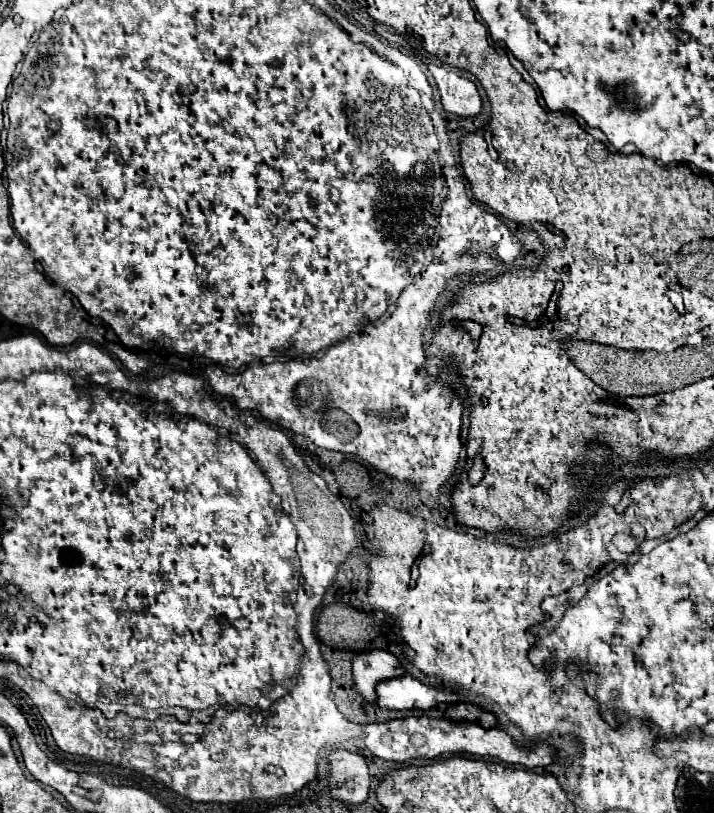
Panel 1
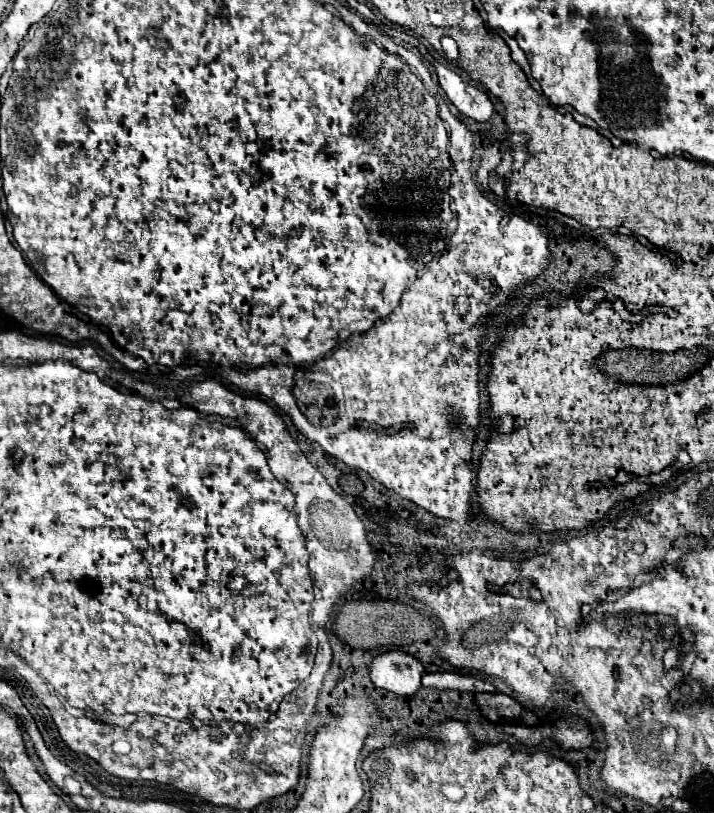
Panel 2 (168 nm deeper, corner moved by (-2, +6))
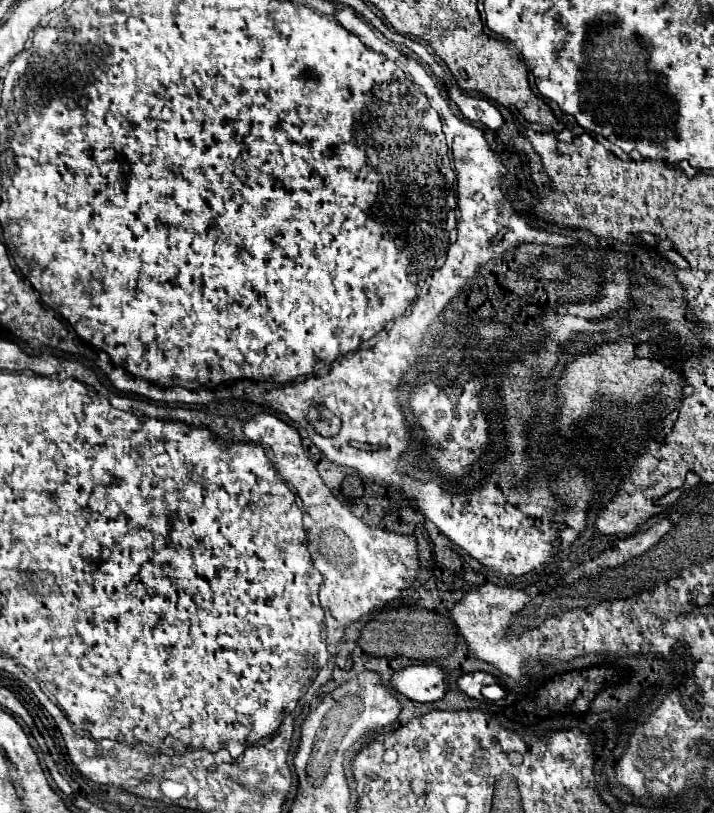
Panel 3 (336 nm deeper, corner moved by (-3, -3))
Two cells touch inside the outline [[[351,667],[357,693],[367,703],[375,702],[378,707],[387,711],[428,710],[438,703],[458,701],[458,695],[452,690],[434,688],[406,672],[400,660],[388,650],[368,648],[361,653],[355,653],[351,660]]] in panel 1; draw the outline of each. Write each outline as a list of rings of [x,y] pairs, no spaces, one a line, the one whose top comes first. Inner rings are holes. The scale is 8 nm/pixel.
[[[369,648],[361,653],[355,653],[351,667],[354,687],[367,703],[375,702],[375,688],[379,681],[400,677],[406,672],[393,653]]]
[[[408,672],[379,681],[375,690],[375,704],[387,711],[428,710],[438,703],[458,701],[458,695],[452,690],[434,688]]]

